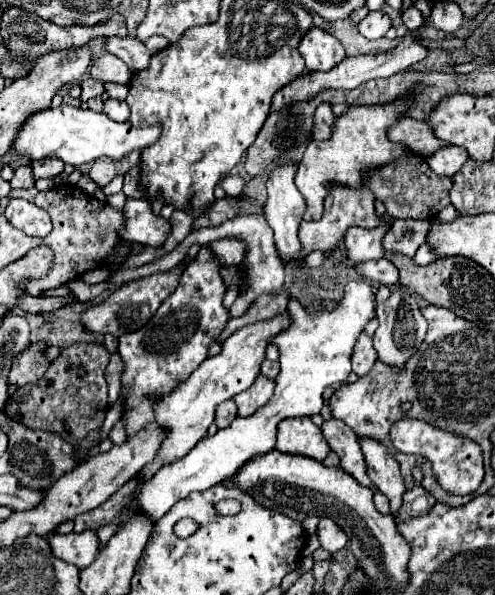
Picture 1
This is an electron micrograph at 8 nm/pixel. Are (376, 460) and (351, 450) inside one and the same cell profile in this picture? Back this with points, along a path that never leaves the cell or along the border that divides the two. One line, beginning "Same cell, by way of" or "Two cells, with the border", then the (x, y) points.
Two cells, with the border (360, 440), (363, 455), (365, 456), (365, 461), (367, 462), (368, 474), (371, 478), (371, 481), (373, 481), (374, 483), (373, 489)

